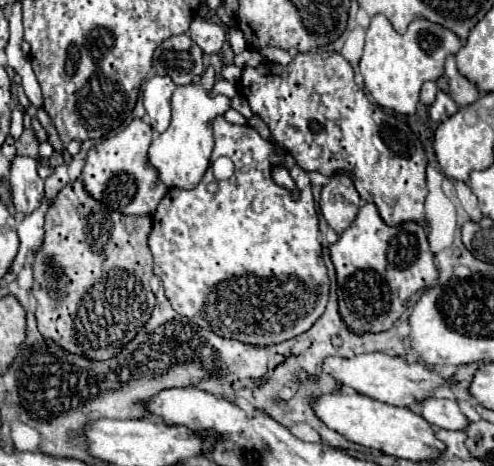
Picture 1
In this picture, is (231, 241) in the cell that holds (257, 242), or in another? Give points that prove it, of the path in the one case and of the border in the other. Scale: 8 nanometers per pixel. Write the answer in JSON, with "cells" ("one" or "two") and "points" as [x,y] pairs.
{"cells":"one","points":[[244,242]]}

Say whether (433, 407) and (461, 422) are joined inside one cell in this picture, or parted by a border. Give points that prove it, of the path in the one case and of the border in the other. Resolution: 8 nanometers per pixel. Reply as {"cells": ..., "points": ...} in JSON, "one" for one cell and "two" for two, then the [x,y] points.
{"cells":"one","points":[[448,422]]}

